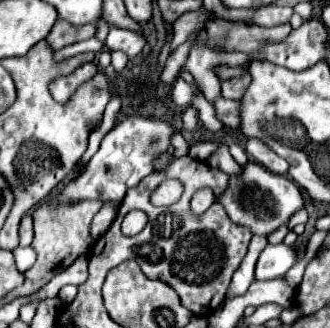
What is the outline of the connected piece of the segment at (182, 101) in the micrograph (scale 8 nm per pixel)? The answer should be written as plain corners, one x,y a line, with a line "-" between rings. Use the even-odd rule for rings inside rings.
178,77
178,79
176,79
176,85
174,85
174,89
172,89
172,99
174,99
176,105
188,107
196,93
200,93
200,85
198,85
198,83
192,83
192,85
190,85
190,83
186,83
184,79

